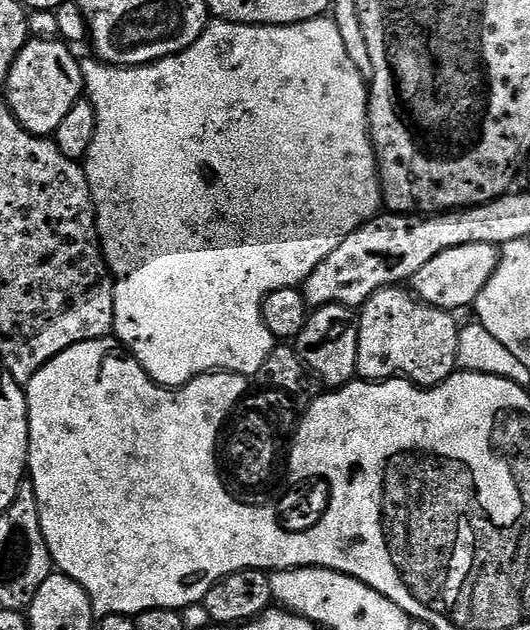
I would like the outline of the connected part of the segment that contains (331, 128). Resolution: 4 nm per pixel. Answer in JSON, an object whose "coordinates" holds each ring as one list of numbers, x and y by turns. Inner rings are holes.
{"coordinates":[[318,18,304,20,302,24,274,24,262,26,259,24,231,24,228,22,213,22,205,29,204,34,187,50,177,52,154,64,140,64,137,68,119,68,115,64,106,64,96,58,81,60,81,73,85,79,84,95,91,102,97,115,97,129,95,142,91,142,91,150,85,155,83,167,85,176,89,179,89,189,93,195,93,206,97,210,97,233,101,235,101,246,105,253,105,263,113,274,113,297,115,310,113,311,113,332,122,349,131,354,136,360,137,367,142,368,146,376,153,379,154,384,160,384,165,390,181,390,185,385,192,384,197,376,210,374,232,374,246,378,256,377,258,370,267,362,273,353,275,341,271,330,265,325,263,318,263,304,265,299,275,290,296,288,304,285,307,279,320,264,329,257,334,250,347,239,355,230,369,223,374,216,382,211,381,177,377,175,377,155,373,153,373,141,369,138,369,90,359,70,355,68,347,56,347,49,343,46,342,35,336,22,332,18]]}

